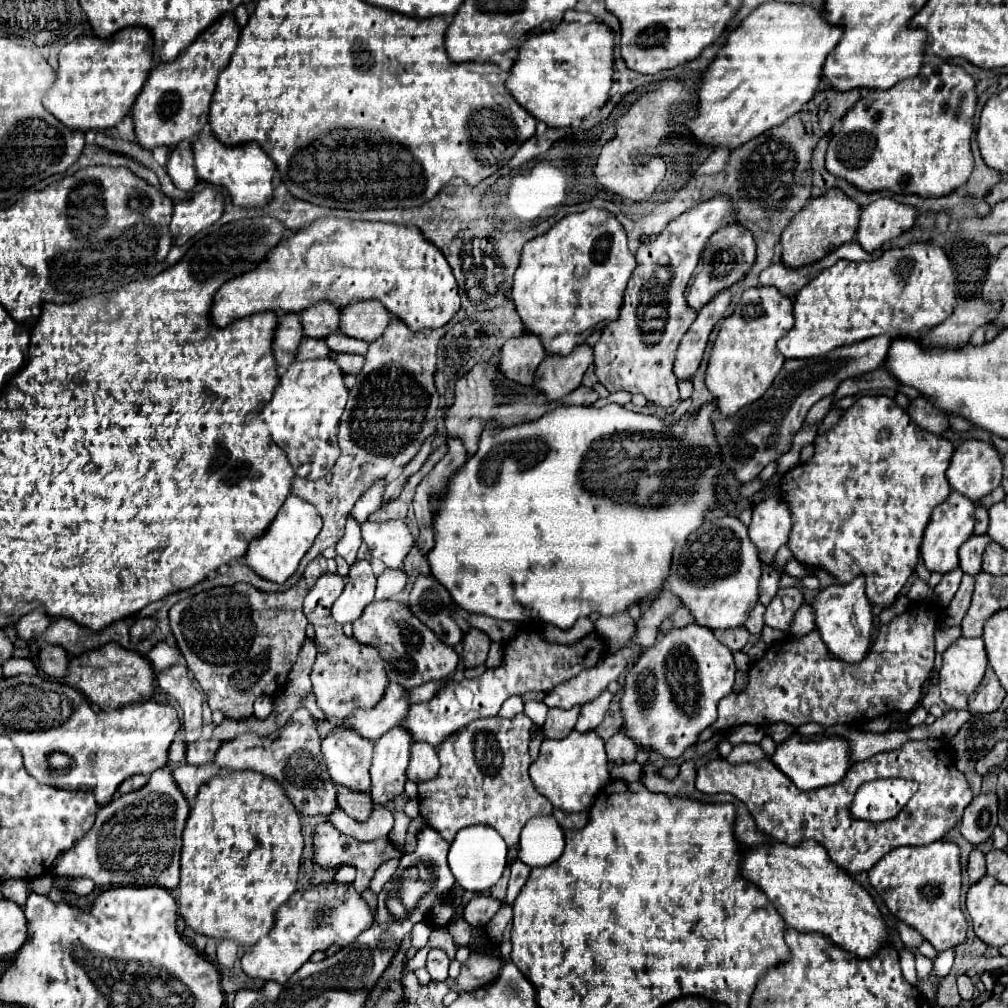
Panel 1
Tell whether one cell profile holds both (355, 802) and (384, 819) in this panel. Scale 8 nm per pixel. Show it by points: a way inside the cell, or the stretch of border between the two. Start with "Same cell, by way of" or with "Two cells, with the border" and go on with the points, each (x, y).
Two cells, with the border (338, 809), (341, 809), (345, 814), (347, 814), (347, 816), (354, 818), (356, 821), (366, 822), (370, 818), (370, 815), (375, 811), (376, 807)

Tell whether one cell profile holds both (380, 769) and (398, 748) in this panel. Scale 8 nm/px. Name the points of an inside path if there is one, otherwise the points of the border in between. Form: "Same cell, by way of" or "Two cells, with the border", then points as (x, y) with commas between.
Same cell, by way of (390, 760)

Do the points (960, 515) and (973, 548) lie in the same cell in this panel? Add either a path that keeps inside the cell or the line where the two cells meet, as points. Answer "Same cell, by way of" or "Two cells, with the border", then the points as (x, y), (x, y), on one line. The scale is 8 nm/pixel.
Two cells, with the border (958, 565), (958, 553), (960, 547), (969, 539), (969, 536), (972, 536), (974, 533)

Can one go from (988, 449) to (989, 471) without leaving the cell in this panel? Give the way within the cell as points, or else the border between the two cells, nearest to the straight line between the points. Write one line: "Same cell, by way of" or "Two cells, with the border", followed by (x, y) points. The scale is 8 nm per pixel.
Same cell, by way of (989, 460)

